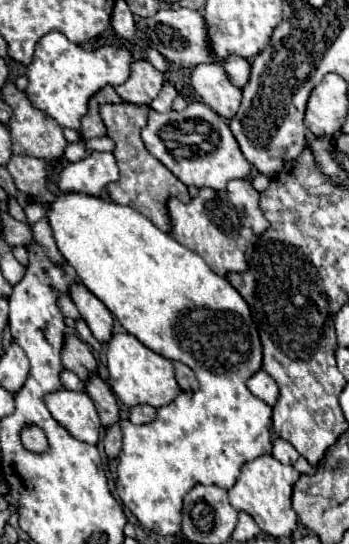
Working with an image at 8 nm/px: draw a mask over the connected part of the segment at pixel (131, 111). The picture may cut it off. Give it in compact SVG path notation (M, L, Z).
M102 104L100 114L108 128L108 136L116 142L114 156L116 156L116 162L120 168L120 180L106 188L108 194L112 196L112 200L116 204L136 208L162 232L172 232L166 202L172 196L176 196L182 202L188 202L190 194L188 194L188 188L164 164L160 164L154 156L150 156L148 150L144 148L140 130L146 126L146 108L136 106L136 104Z

